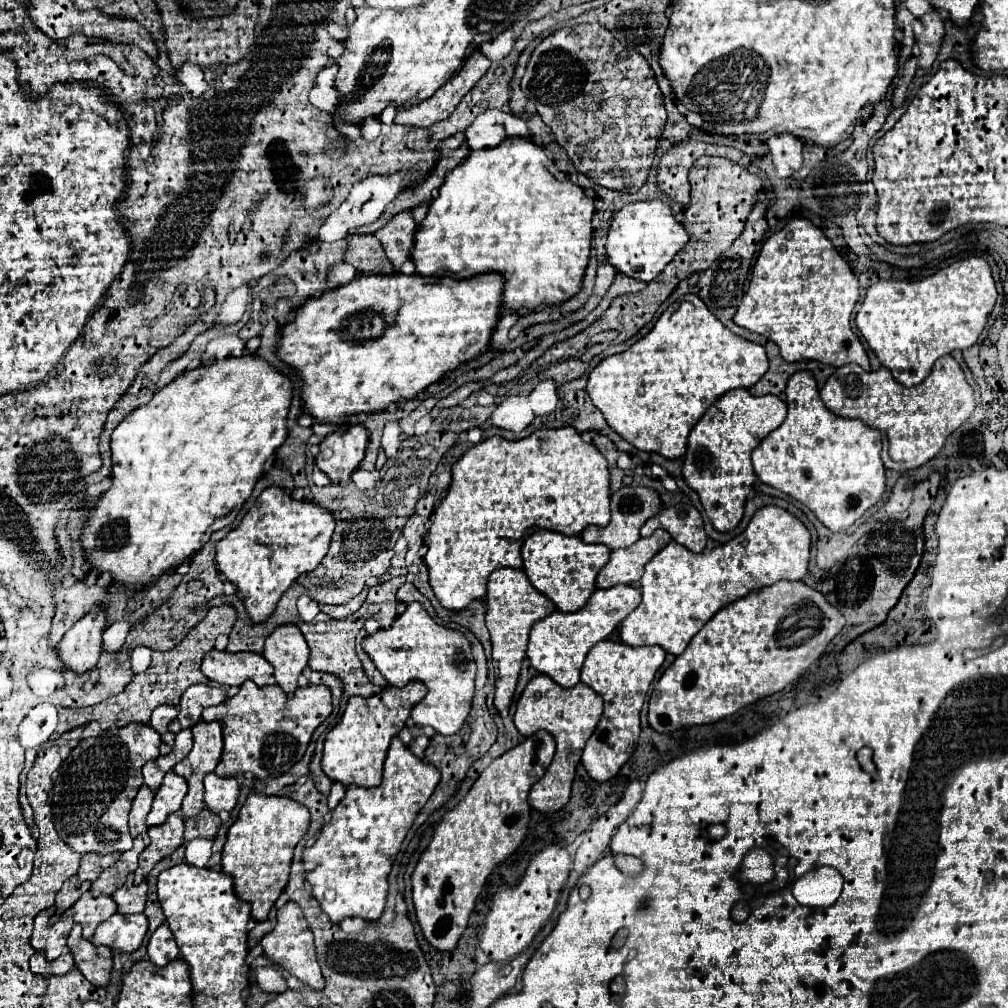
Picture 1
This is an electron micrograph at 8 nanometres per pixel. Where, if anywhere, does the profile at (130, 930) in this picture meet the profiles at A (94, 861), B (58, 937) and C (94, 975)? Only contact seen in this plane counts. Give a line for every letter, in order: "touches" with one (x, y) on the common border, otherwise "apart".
A: apart
B: apart
C: touches (101, 945)

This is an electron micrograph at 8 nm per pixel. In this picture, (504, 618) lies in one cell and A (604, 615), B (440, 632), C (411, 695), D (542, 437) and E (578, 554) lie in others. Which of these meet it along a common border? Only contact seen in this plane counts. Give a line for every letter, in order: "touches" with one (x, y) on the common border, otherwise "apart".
A: touches (531, 629)
B: apart
C: apart
D: touches (493, 571)
E: touches (538, 589)

